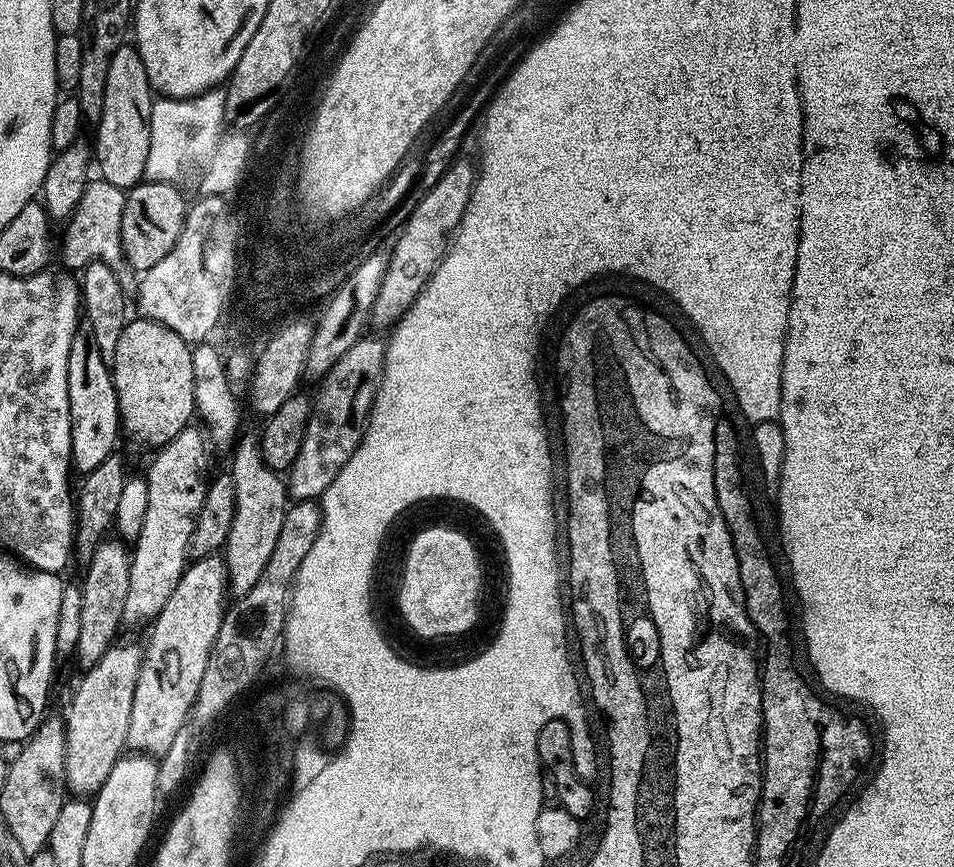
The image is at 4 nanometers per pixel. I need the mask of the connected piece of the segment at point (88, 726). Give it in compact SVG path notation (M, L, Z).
M116 642L106 650L102 658L80 677L80 685L68 704L64 729L66 730L66 782L67 791L80 798L91 797L110 778L110 770L120 761L128 743L130 709L134 707L134 686L138 682L138 670L142 659L141 645Z

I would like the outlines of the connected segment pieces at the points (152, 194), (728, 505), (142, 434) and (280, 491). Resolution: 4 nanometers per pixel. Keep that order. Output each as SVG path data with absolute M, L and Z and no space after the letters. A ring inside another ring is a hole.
M148 180L127 189L122 210L122 250L129 269L143 274L173 250L189 209L183 194L173 184Z
M717 419L714 430L714 490L718 498L718 506L722 510L722 518L732 535L734 542L734 554L738 558L738 574L744 573L744 560L764 560L764 548L781 548L782 538L780 537L780 516L779 516L779 490L781 464L784 456L783 430L778 424L775 428L755 428L752 436L732 436L732 428L728 428L728 419Z
M129 319L126 330L122 330L122 338L118 338L116 343L114 362L110 367L114 390L117 391L120 426L125 437L128 435L134 443L141 444L142 447L148 448L147 450L155 450L170 442L183 428L193 423L196 399L194 398L192 348L174 330L154 320Z
M255 435L243 436L239 437L236 453L232 456L230 475L234 482L236 505L230 538L222 549L228 591L236 598L245 596L254 587L254 582L262 578L262 570L266 570L266 562L270 562L270 554L277 545L283 518L290 505L285 477L263 460L260 441Z

